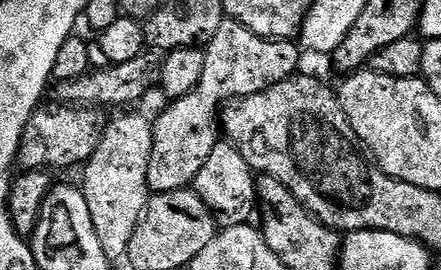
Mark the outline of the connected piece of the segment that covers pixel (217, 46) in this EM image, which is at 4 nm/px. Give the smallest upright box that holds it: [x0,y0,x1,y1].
[148,19,303,193]

